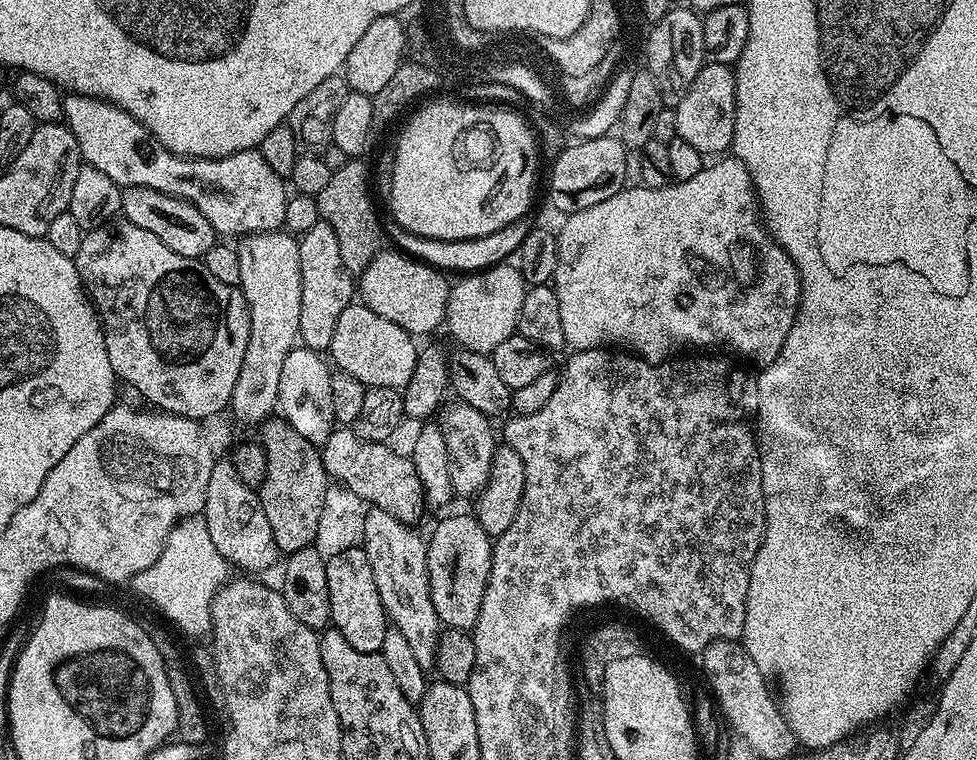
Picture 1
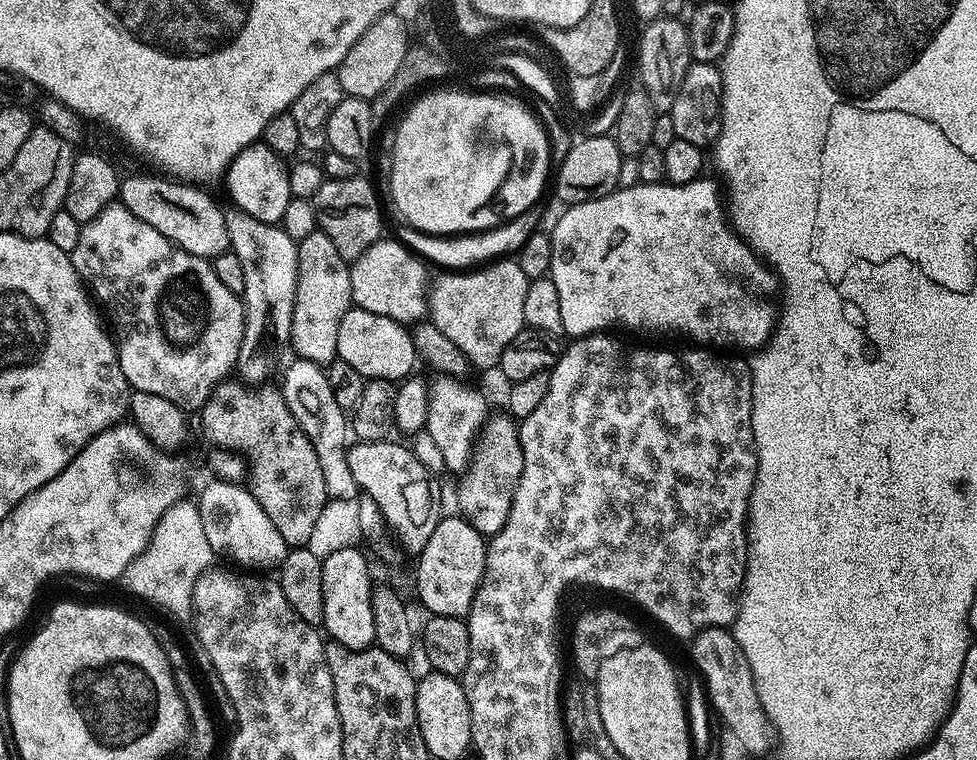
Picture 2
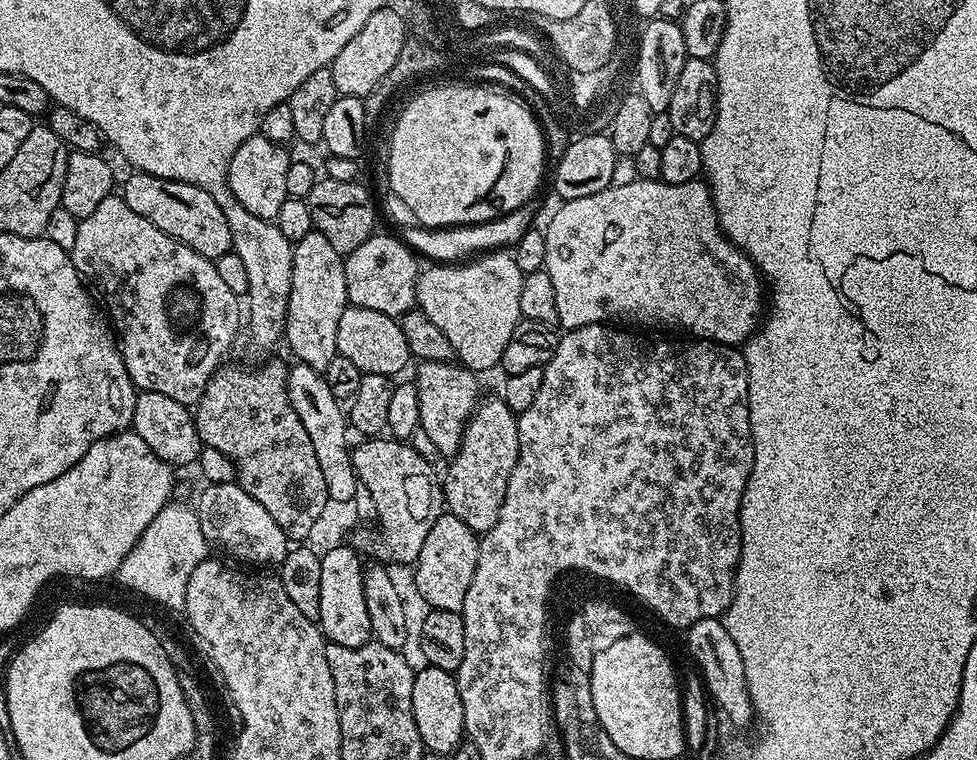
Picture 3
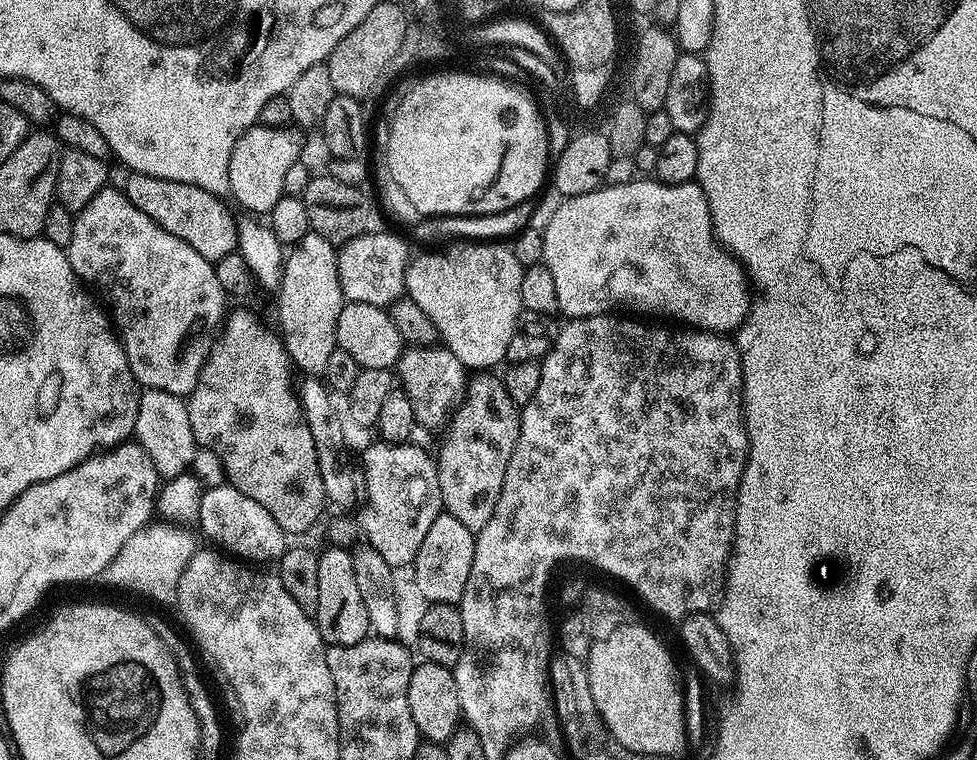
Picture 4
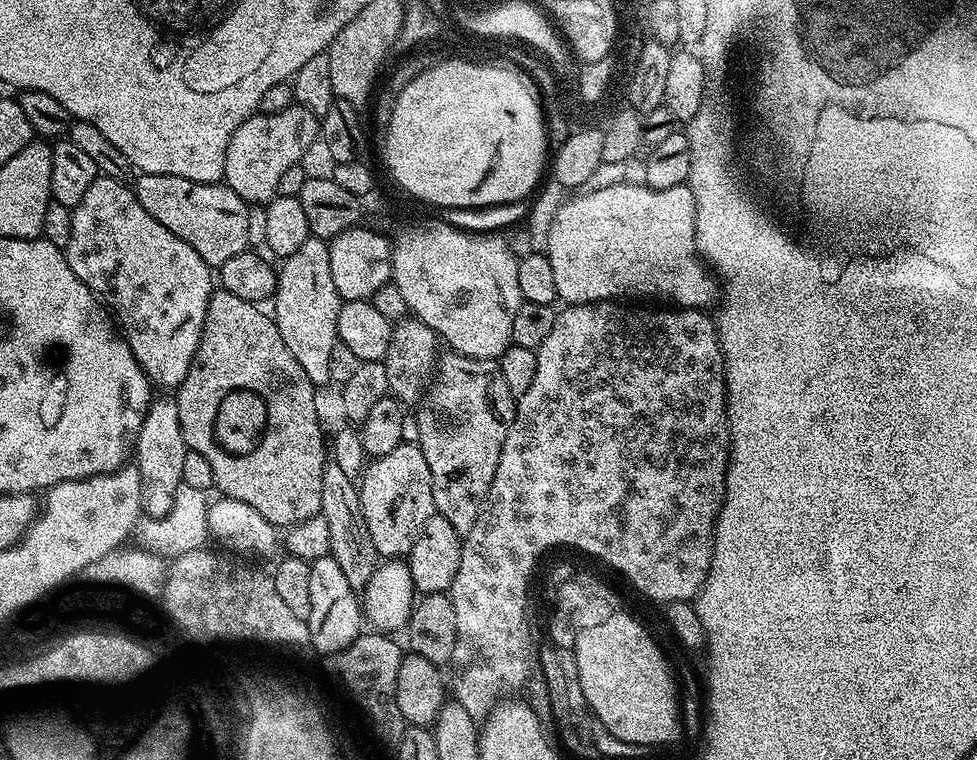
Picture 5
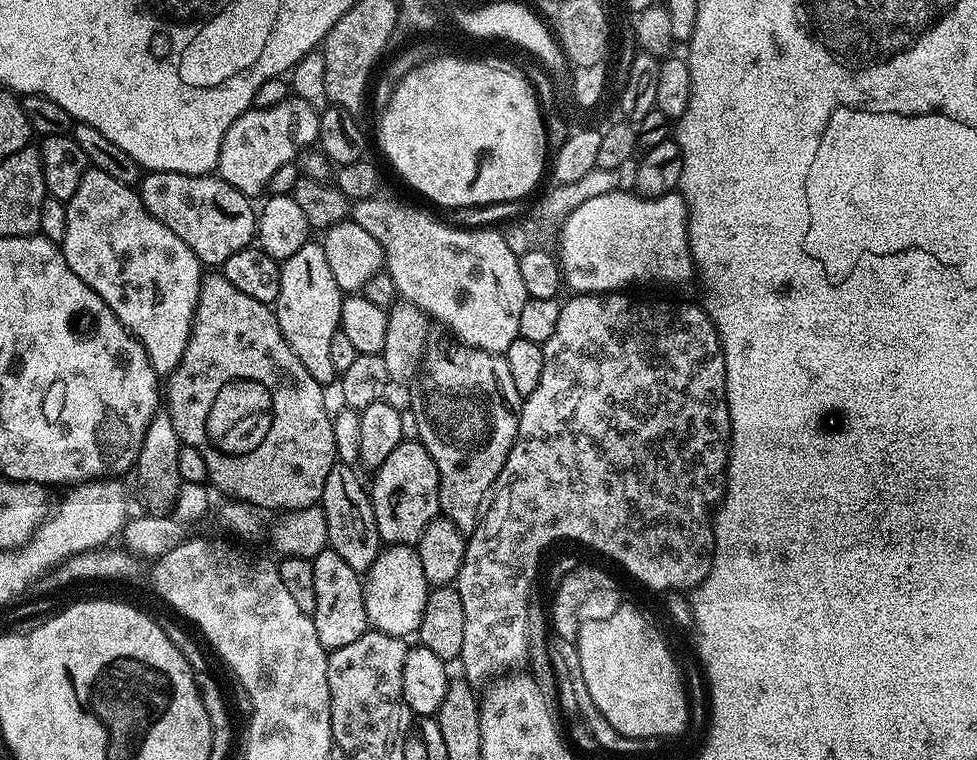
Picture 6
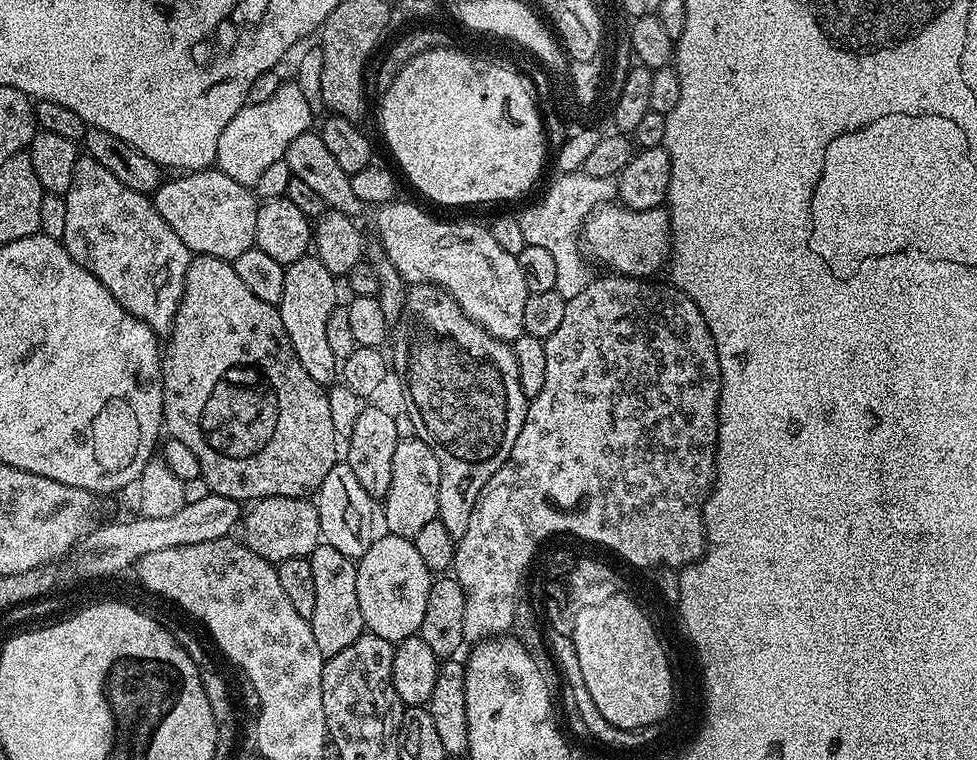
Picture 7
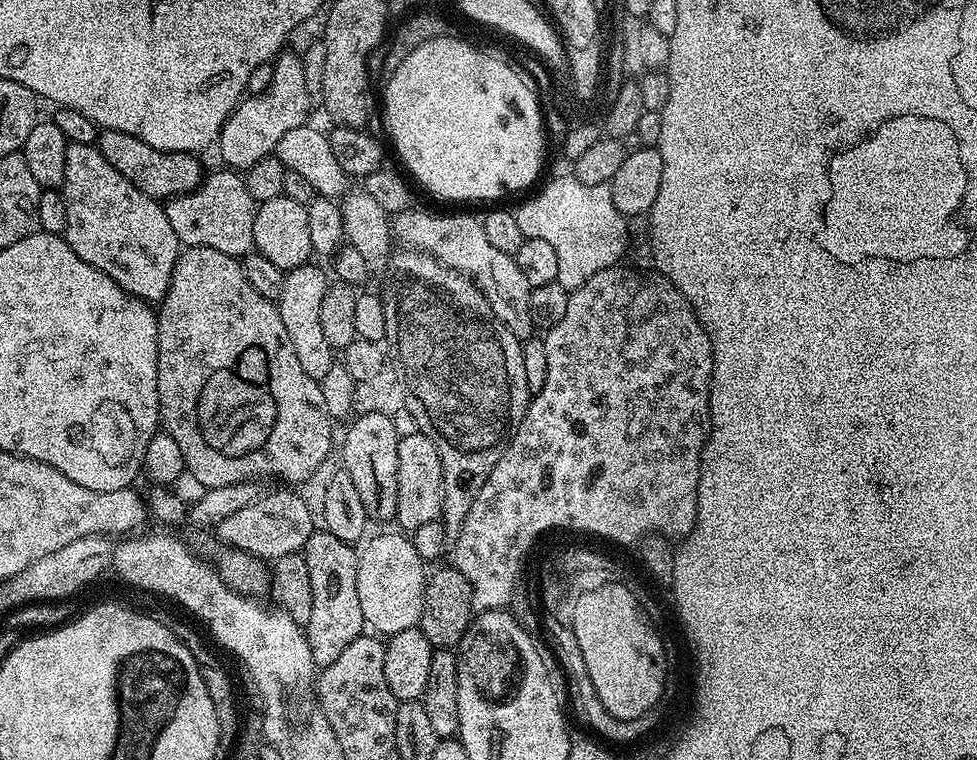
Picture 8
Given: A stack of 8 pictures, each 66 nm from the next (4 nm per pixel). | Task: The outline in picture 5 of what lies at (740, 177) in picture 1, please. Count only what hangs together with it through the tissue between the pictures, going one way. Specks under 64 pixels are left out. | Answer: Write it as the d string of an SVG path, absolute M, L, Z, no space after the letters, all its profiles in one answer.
M625 182L623 184L616 184L606 186L605 189L596 190L594 192L585 191L582 196L576 197L570 204L564 204L556 212L556 217L552 220L552 225L548 228L548 248L546 247L546 254L550 258L550 266L554 266L554 282L558 285L558 297L565 305L571 306L573 304L598 304L601 302L616 302L621 298L628 298L624 296L657 296L657 301L660 302L671 302L675 307L678 308L698 308L701 310L711 309L711 304L715 305L718 300L718 280L715 275L710 271L707 263L698 255L696 251L696 203L692 197L692 191L688 189L684 184L674 186L670 190L654 190L653 188L645 186L643 183L637 182L637 184L631 184L631 182Z

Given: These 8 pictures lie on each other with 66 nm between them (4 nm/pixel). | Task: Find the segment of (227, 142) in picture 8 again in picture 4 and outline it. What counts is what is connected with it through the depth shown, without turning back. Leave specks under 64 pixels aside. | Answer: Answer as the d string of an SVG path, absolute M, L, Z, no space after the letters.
M257 123L247 128L234 146L234 154L226 165L226 184L236 200L252 212L271 213L272 207L284 197L282 181L290 166L301 163L300 136L295 127L268 127Z

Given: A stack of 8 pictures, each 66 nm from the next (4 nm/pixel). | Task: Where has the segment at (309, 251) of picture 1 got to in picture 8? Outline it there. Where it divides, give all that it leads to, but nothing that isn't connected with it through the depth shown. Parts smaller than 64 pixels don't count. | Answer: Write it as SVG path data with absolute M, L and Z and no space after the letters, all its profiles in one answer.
M309 262L285 271L282 294L278 301L282 326L286 326L286 334L290 334L294 354L298 354L302 370L306 370L306 374L310 374L310 378L315 380L326 378L334 362L334 349L328 345L326 337L322 334L322 298L326 298L329 286L330 276L328 280L327 274L315 262Z

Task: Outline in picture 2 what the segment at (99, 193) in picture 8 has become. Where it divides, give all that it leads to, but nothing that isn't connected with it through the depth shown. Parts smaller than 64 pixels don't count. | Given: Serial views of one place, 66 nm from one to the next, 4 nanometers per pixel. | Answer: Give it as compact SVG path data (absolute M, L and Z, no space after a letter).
M119 202L112 203L109 208L102 210L102 214L98 214L98 218L94 218L90 222L81 224L80 233L78 234L78 246L74 246L71 252L72 265L74 270L80 275L80 279L90 289L91 295L102 305L103 311L108 311L107 319L112 319L111 327L114 329L114 343L116 353L120 359L122 366L122 374L128 380L129 389L138 391L146 391L149 394L161 395L167 401L172 402L174 406L183 410L199 410L204 407L207 400L212 397L218 384L227 381L233 375L236 359L238 358L238 350L242 346L242 334L244 333L244 302L237 293L226 290L226 286L222 286L218 274L214 274L211 263L203 260L200 256L192 256L186 250L182 250L176 244L172 244L162 234L158 234L158 230L154 230L154 226L149 226L147 222L142 222L142 218L134 218L134 214L130 214L130 210L126 210L126 206Z

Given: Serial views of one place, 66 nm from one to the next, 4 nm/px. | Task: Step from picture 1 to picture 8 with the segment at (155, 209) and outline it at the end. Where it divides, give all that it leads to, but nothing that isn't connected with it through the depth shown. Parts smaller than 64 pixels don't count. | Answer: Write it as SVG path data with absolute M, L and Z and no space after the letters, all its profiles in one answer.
M223 171L212 172L209 176L207 173L194 191L171 197L164 204L164 213L184 248L222 250L222 254L243 258L254 248L254 218L258 204L250 190L246 190L239 171Z

